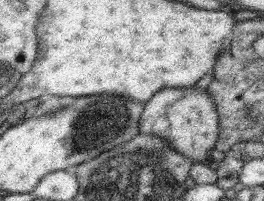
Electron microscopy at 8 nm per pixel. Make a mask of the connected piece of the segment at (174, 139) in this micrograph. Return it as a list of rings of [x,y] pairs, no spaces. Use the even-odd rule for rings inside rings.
[[[195,88],[162,89],[146,102],[138,119],[138,134],[161,137],[176,153],[193,163],[211,163],[210,150],[219,131],[216,106],[210,93]]]

